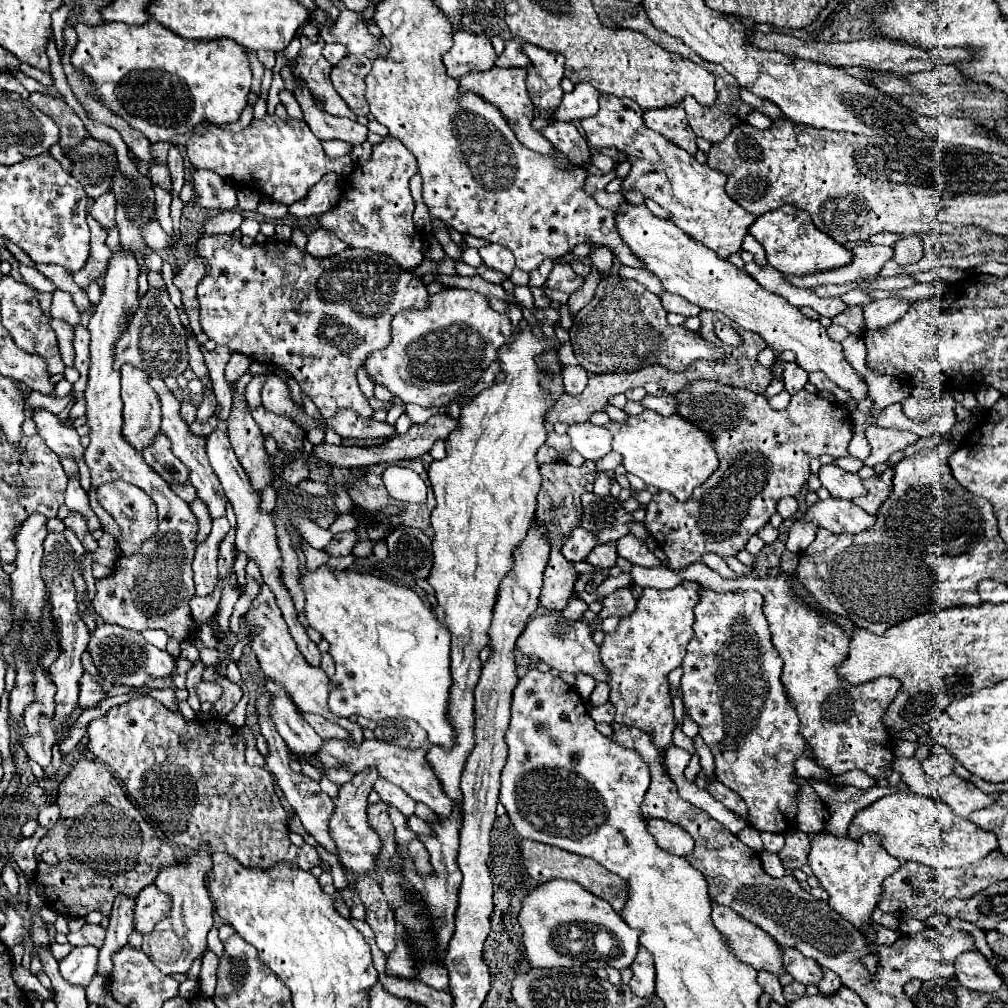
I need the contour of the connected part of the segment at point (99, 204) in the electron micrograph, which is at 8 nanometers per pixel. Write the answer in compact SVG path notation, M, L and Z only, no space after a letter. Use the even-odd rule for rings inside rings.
M106 192L100 198L96 198L96 202L92 206L92 216L104 226L104 230L112 228L114 214L116 214L116 196L114 196L114 192Z

